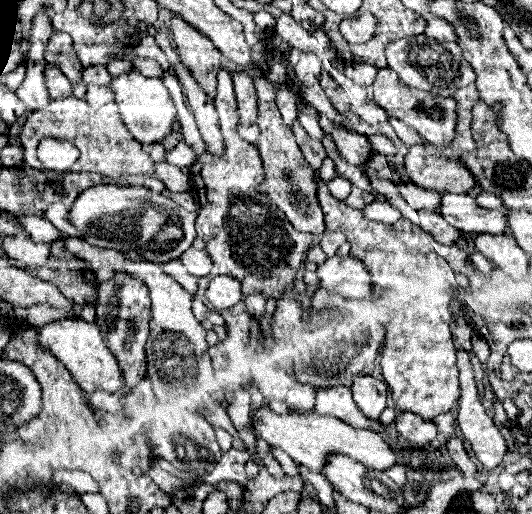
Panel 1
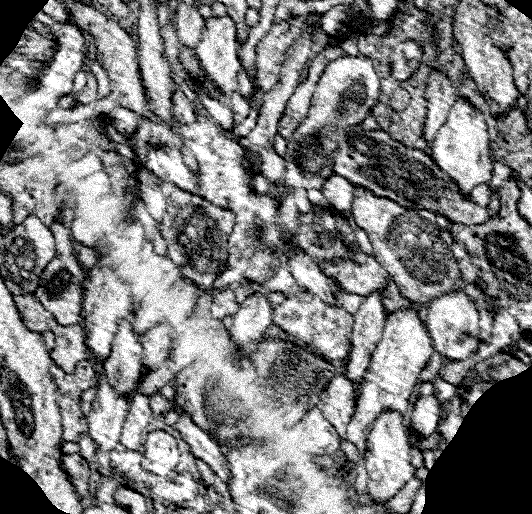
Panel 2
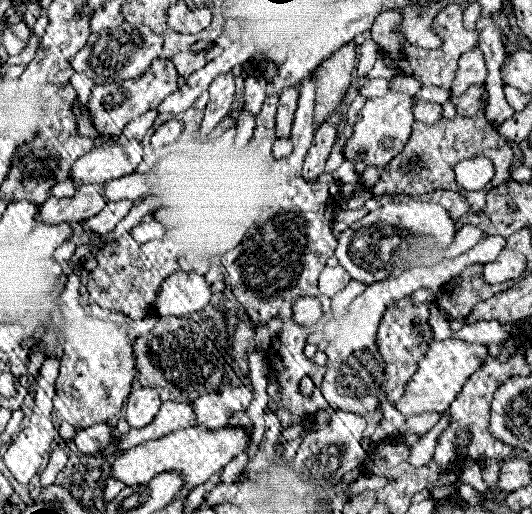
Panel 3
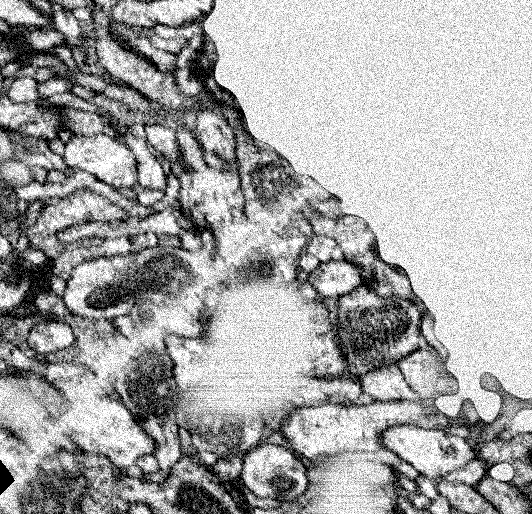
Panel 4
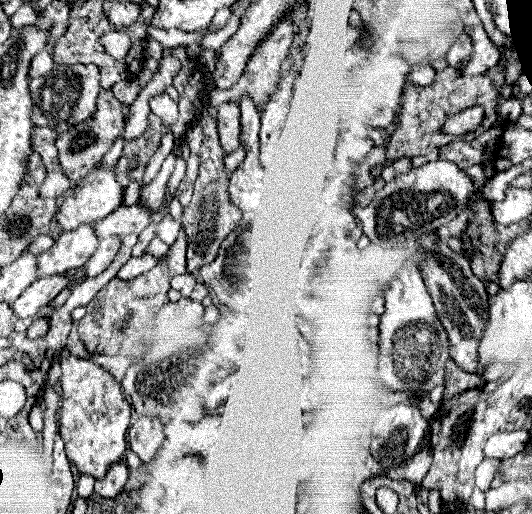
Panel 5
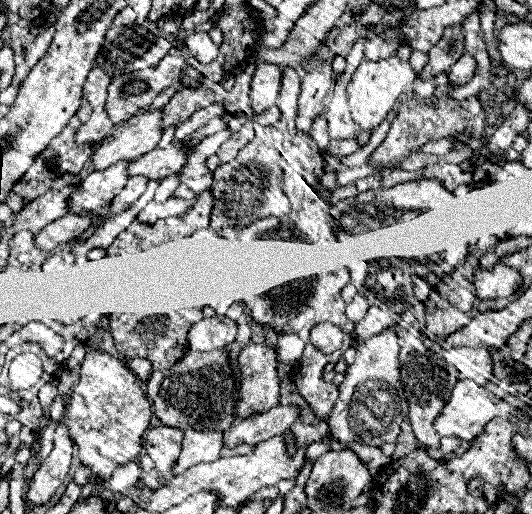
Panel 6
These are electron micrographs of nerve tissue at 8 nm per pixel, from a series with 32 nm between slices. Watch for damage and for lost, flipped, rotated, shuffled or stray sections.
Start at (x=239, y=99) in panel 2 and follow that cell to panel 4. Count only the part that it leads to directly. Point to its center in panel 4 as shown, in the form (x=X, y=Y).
(x=148, y=198)

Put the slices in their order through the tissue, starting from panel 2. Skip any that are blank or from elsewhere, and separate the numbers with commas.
2, 4, 6, 5, 1, 3

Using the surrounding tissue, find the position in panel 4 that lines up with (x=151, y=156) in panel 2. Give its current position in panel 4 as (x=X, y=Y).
(x=216, y=121)

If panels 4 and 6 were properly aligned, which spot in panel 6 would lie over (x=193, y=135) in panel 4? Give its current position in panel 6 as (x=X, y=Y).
(x=286, y=89)

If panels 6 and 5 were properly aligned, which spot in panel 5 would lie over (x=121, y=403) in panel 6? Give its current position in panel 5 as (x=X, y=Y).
(x=103, y=407)

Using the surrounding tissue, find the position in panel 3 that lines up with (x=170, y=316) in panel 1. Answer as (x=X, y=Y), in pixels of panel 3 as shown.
(x=360, y=335)

